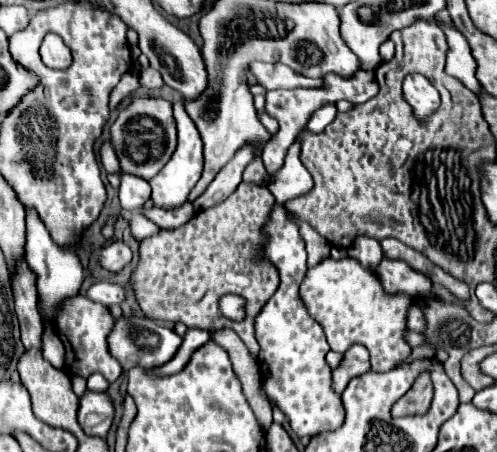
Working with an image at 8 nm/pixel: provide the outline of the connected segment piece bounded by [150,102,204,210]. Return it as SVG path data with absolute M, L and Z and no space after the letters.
M176 102L174 104L174 118L176 118L176 124L178 124L178 146L176 146L176 152L172 154L172 158L164 166L164 170L160 170L160 174L156 174L150 180L152 202L154 202L154 206L164 208L164 210L178 208L178 206L182 206L188 200L190 190L200 180L202 164L204 164L204 158L202 158L202 140L200 140L200 134L196 130L196 126L190 120L190 116L184 112L184 102Z

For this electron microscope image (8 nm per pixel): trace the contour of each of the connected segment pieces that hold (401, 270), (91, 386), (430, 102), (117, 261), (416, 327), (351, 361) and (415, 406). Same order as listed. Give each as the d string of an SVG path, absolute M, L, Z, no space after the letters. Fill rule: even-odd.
M384 258L376 268L376 274L380 276L384 288L390 288L390 292L408 292L414 296L426 296L430 294L432 288L432 280L426 274L420 274L412 266L404 264L404 260Z
M90 374L88 376L88 390L98 390L98 392L102 392L102 390L108 390L108 380L102 376L102 374Z
M410 74L404 80L404 96L408 104L414 108L416 118L428 118L438 106L440 96L438 90L420 74Z
M112 242L100 254L100 266L110 272L120 272L132 260L132 250L124 242Z
M415 304L410 306L406 323L407 328L422 333L426 329L426 320L423 316L422 311Z
M352 346L350 350L346 350L342 362L338 364L338 368L334 368L336 392L342 392L354 376L360 376L368 370L370 370L370 356L364 346Z
M428 374L418 376L408 394L404 394L392 408L394 416L410 416L410 414L426 414L433 398L433 384Z

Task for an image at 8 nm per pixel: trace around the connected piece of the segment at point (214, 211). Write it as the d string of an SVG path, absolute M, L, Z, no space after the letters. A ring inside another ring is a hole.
M240 182L234 194L230 194L222 204L200 210L194 218L174 230L162 230L158 236L146 238L140 244L140 264L132 276L132 286L138 298L138 304L146 318L154 320L174 320L184 322L188 328L204 328L216 332L222 328L232 328L244 340L248 350L258 356L258 344L254 338L254 318L270 299L279 286L279 274L270 262L258 260L258 248L264 242L262 226L268 220L268 214L274 204L274 196L266 186ZM224 294L238 294L248 300L246 318L242 322L228 320L220 314L218 298Z

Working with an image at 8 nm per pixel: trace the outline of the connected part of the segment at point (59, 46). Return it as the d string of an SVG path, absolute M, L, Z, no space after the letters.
M48 33L45 36L39 53L44 64L51 68L66 69L72 63L72 55L69 48L54 33Z

